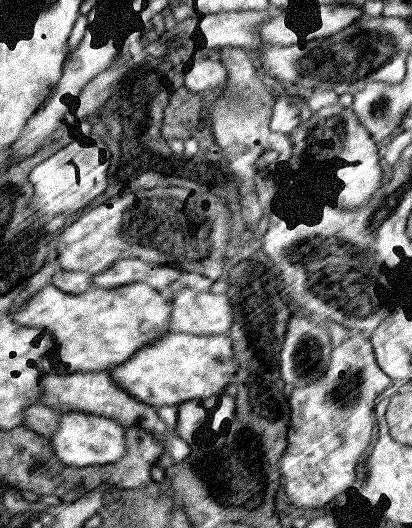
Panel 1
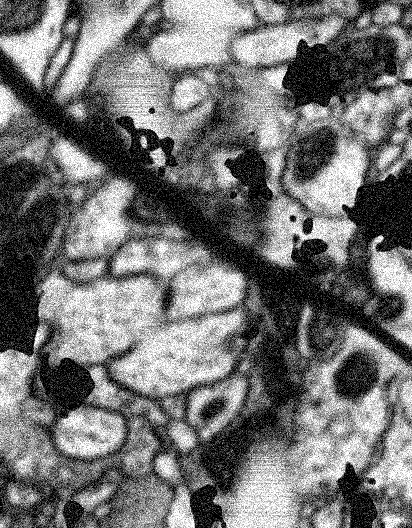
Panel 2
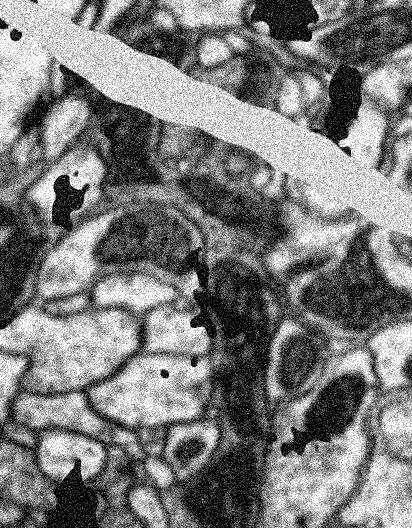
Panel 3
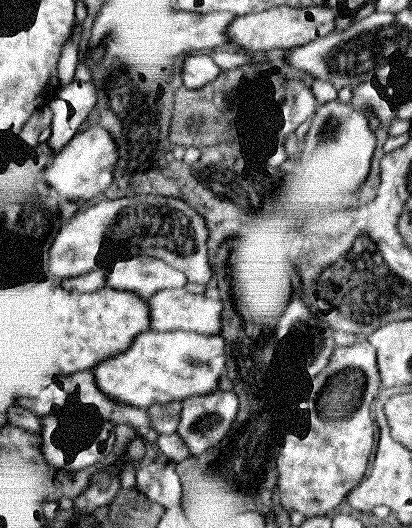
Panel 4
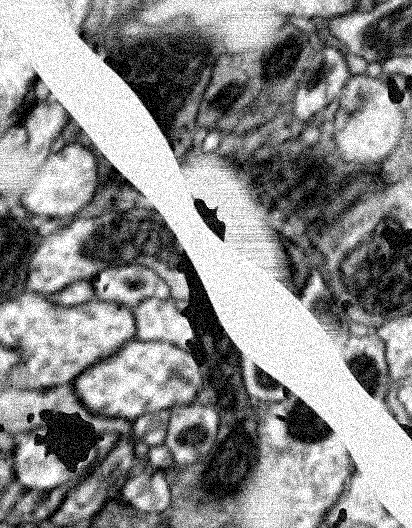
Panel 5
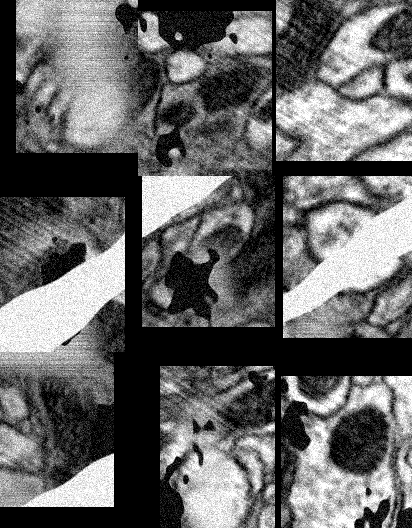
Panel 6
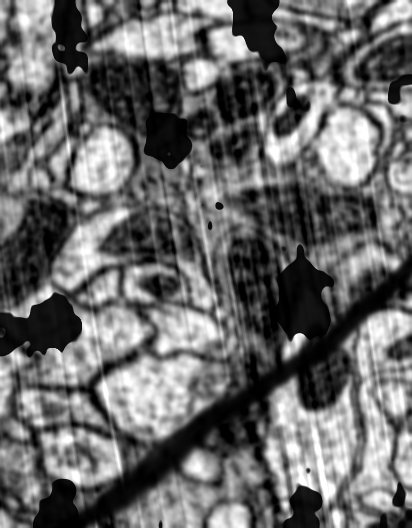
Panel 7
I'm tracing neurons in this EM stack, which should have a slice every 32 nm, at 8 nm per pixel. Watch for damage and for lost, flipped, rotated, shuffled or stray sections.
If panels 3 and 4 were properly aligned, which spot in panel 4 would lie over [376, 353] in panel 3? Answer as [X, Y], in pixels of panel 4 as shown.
[379, 349]

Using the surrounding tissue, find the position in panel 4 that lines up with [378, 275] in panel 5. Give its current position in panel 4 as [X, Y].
[361, 288]

